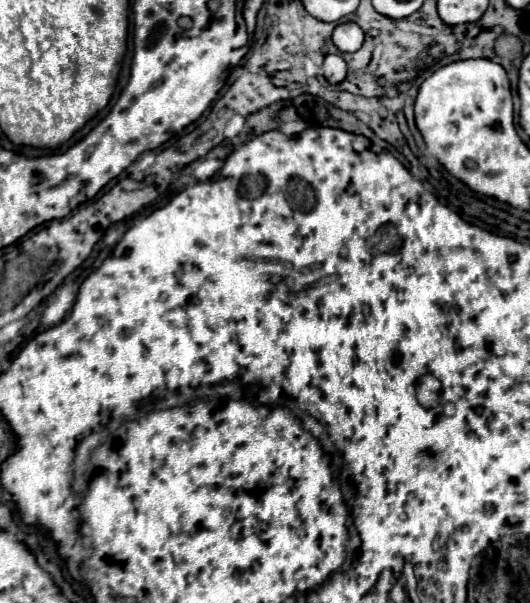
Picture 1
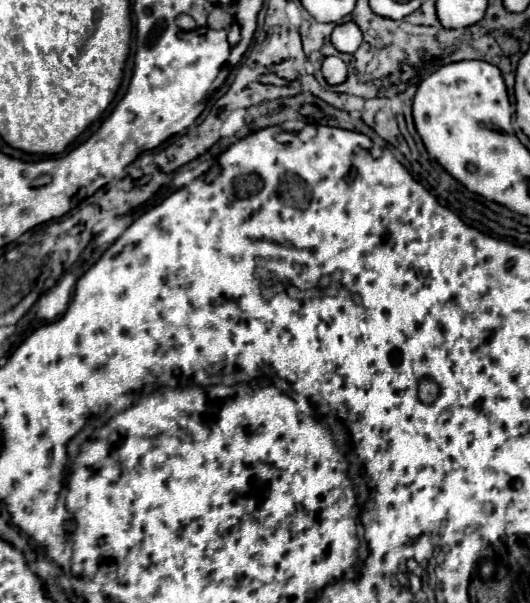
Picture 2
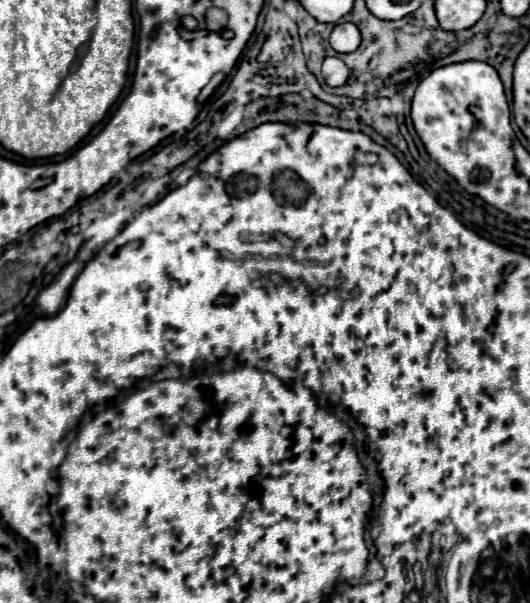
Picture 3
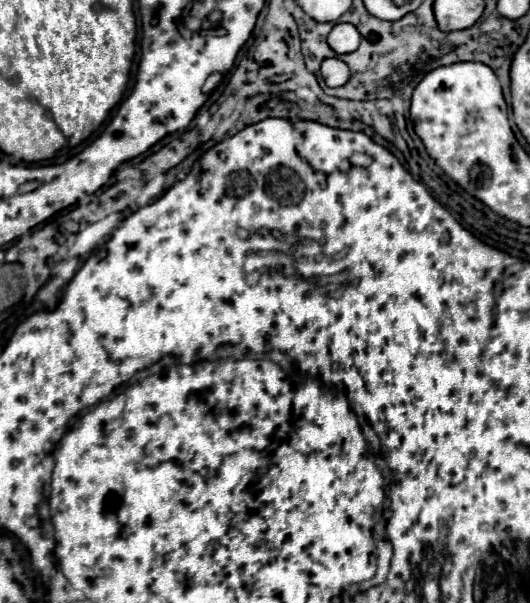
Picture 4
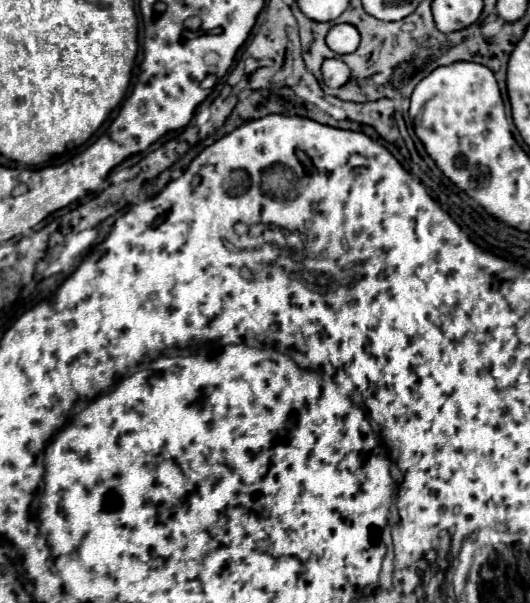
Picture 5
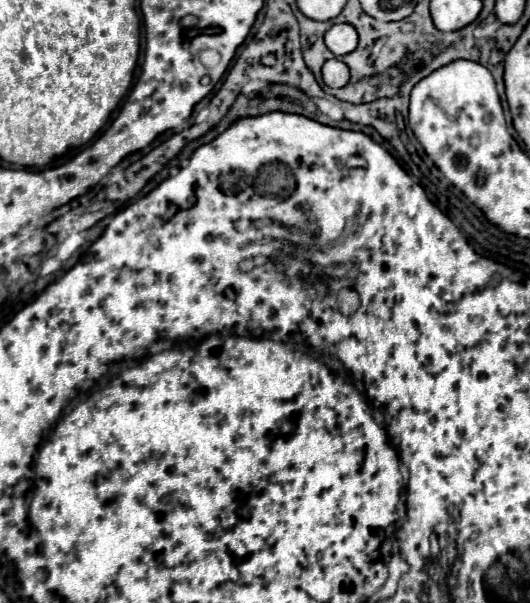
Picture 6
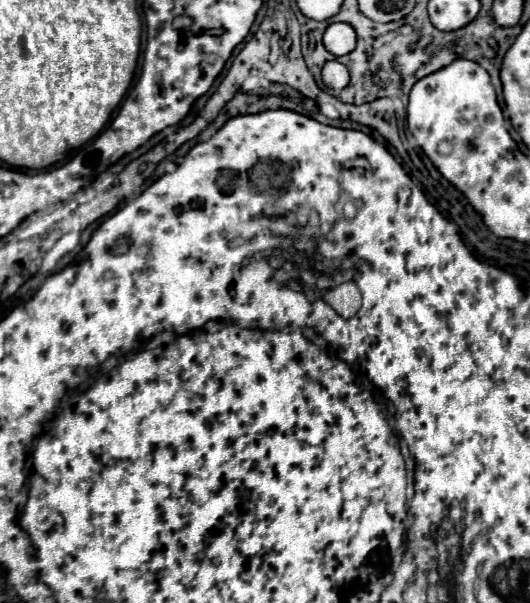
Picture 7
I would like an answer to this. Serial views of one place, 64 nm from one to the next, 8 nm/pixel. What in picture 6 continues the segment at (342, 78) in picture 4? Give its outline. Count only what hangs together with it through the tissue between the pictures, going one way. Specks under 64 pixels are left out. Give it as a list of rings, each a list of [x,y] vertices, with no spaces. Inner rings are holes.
[[[334,58],[322,66],[322,78],[324,78],[324,84],[328,88],[342,88],[348,84],[350,72],[348,72],[348,66],[344,62]]]

